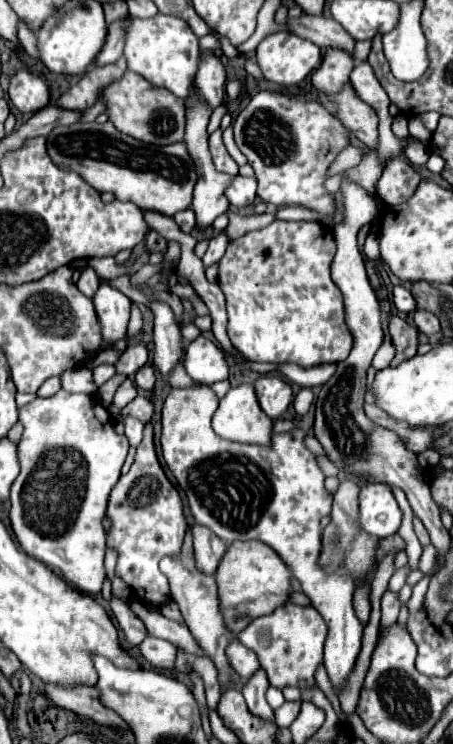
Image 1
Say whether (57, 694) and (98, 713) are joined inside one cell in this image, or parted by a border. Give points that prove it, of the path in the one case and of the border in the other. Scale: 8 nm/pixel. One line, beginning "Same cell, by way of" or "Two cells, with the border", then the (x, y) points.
Same cell, by way of (80, 701)

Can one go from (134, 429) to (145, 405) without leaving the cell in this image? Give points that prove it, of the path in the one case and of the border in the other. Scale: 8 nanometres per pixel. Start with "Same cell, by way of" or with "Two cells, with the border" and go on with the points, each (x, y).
Two cells, with the border (124, 422), (128, 418), (132, 417), (137, 418), (138, 420), (140, 420), (140, 422), (143, 422), (145, 425)

